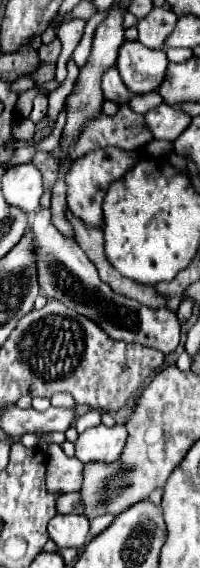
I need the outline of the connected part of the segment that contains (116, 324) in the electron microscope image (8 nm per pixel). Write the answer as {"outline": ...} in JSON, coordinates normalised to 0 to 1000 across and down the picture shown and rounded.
{"outline":[[[195,368],[145,396],[175,410],[185,424],[185,481],[195,502],[235,526],[305,526],[345,544],[455,558],[475,569],[515,572],[515,579],[605,600],[675,600],[735,607],[755,614],[795,614],[825,625],[855,625],[895,607],[895,565],[885,555],[845,544],[745,544],[665,526],[635,526],[575,516],[535,498],[515,498],[485,484],[475,467],[455,467],[445,452],[395,438],[365,421],[315,417],[255,393],[245,368]]]}

